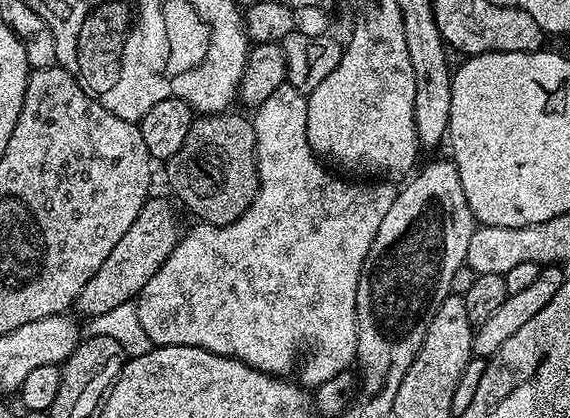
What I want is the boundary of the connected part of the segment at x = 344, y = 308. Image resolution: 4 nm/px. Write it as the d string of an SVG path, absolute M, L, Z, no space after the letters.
M287 85L274 89L262 105L255 108L251 116L256 134L256 168L258 169L258 193L238 221L234 221L225 227L215 227L209 223L197 222L183 232L176 240L172 252L166 257L166 261L146 281L134 302L138 309L138 317L142 321L142 329L146 329L146 337L157 347L197 347L206 349L210 353L218 353L222 357L230 357L250 365L267 375L274 375L278 379L286 379L293 383L299 383L305 389L315 389L330 377L337 373L349 370L356 361L356 298L358 297L358 281L364 268L366 257L370 253L370 245L374 245L374 237L378 237L378 228L390 205L396 200L397 184L392 181L352 181L347 183L339 174L333 173L312 151L310 141L306 137L306 109L308 97L298 89Z

